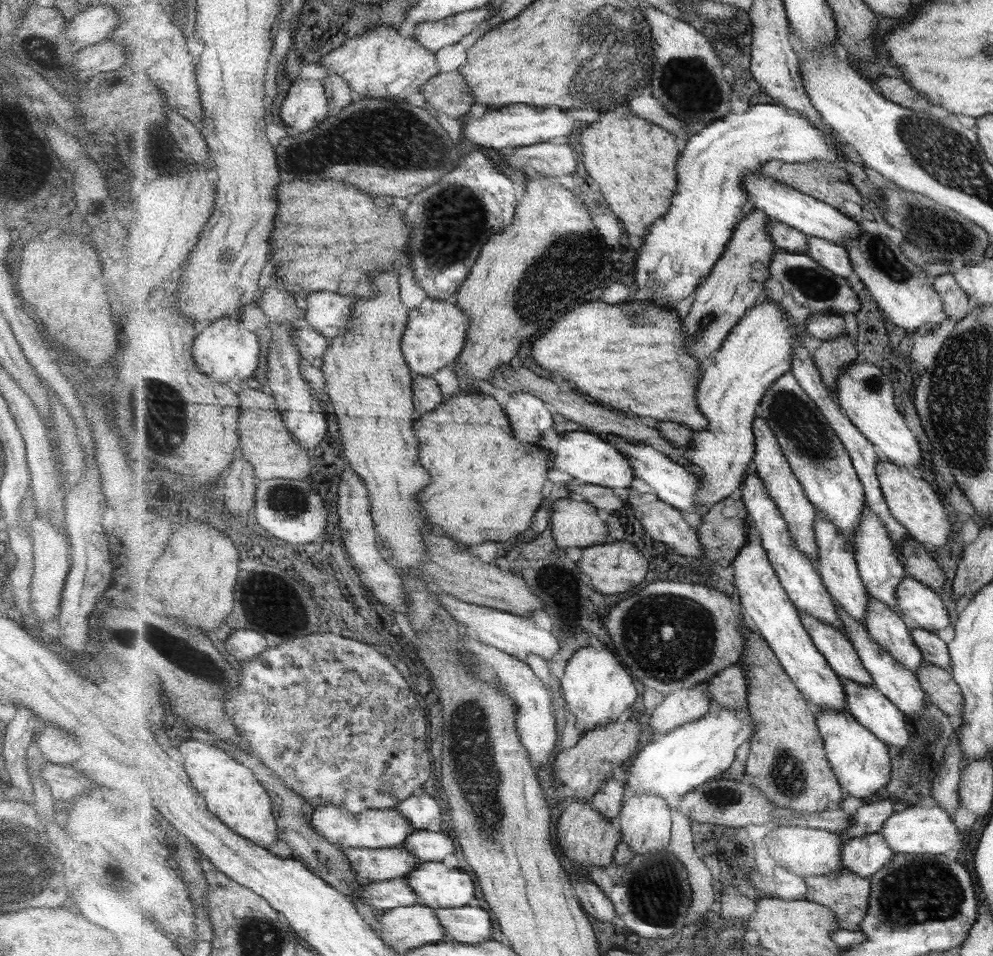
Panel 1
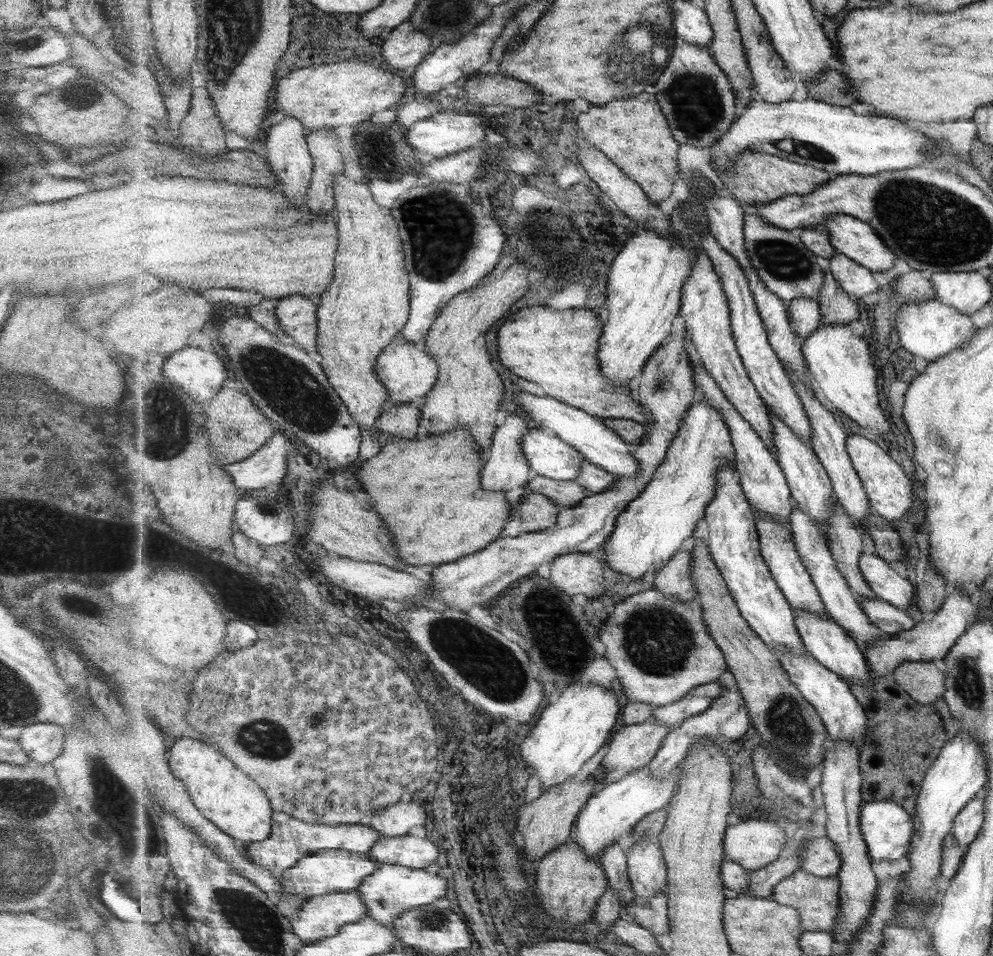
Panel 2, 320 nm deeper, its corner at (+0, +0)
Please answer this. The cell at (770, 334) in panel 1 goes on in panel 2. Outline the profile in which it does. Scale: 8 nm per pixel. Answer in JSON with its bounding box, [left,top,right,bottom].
[604,402,736,579]

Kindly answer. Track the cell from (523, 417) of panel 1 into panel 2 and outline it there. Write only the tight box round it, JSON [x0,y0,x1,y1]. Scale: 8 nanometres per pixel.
[481,413,531,492]

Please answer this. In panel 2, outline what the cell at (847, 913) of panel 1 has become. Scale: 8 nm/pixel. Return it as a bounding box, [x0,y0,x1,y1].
[771,870,840,932]

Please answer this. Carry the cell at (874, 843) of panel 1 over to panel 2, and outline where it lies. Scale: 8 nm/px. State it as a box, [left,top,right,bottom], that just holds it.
[800,837,842,878]

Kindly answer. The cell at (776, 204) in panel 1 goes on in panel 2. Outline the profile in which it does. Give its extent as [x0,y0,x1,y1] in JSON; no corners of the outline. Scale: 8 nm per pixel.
[824,214,898,272]

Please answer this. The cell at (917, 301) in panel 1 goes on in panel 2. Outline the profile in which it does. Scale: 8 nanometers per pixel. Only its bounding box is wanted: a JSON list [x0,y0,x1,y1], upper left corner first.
[895,299,977,363]

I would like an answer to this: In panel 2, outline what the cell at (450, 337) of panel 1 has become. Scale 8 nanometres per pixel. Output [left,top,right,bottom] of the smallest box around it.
[376,337,439,411]

